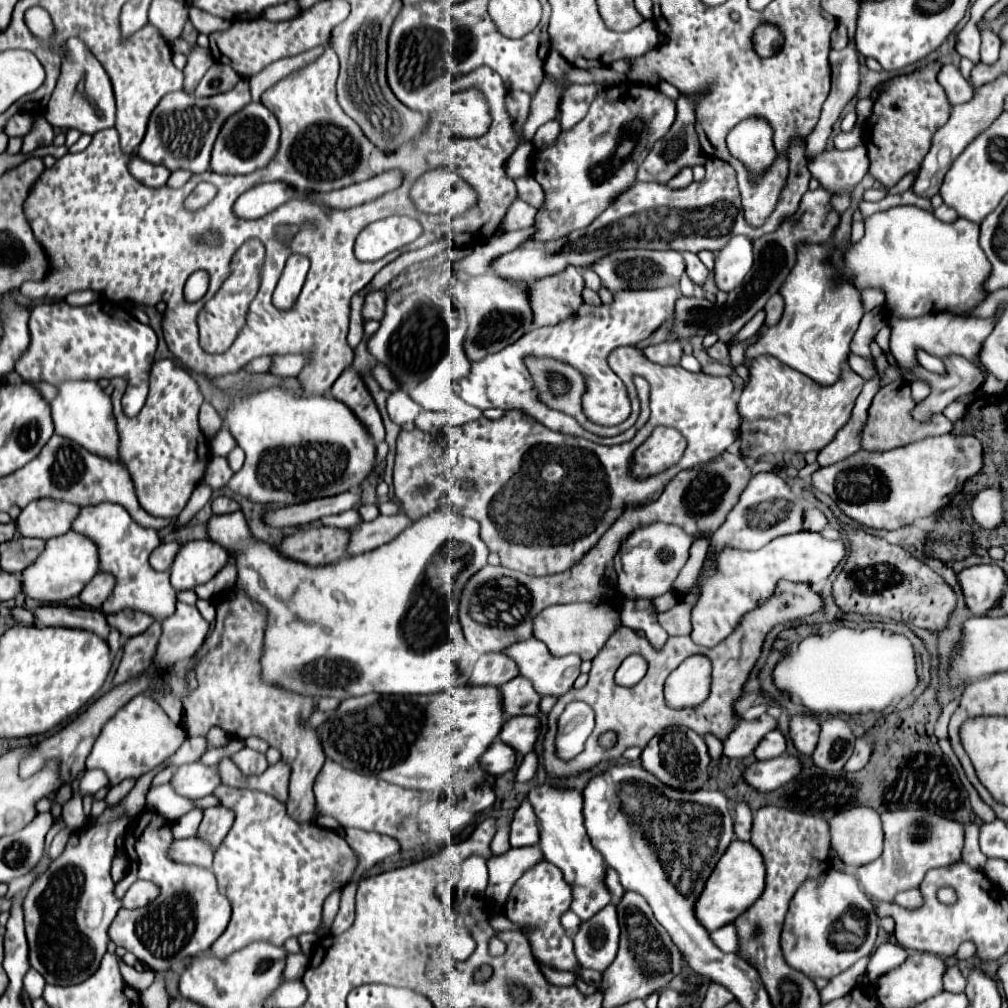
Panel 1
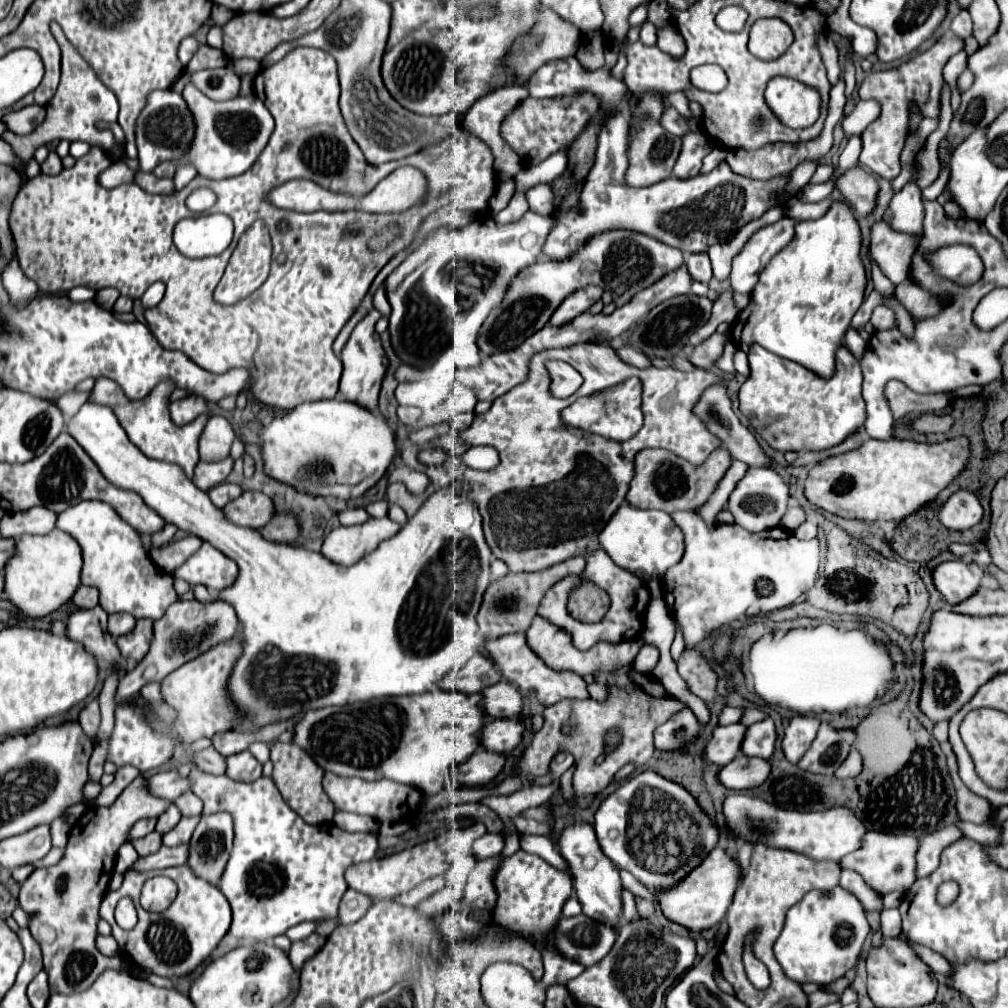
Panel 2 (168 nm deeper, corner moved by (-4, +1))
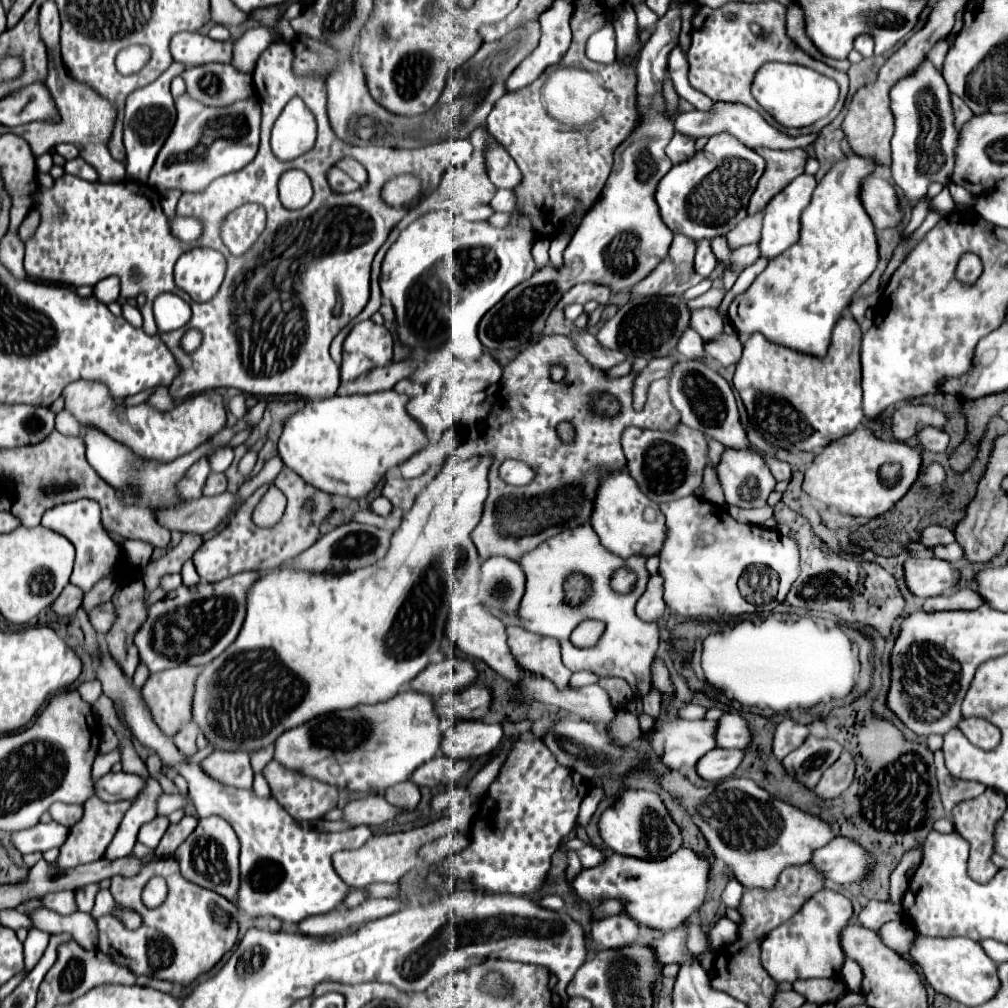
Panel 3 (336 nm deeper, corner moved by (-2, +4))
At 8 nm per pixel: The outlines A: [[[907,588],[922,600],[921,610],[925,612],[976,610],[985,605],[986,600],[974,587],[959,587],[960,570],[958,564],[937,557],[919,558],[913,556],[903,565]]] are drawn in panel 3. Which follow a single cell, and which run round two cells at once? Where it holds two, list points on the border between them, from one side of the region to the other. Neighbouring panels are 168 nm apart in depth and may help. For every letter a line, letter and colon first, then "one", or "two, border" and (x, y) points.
A: two, border (959, 588), (950, 593), (934, 595), (922, 600)

